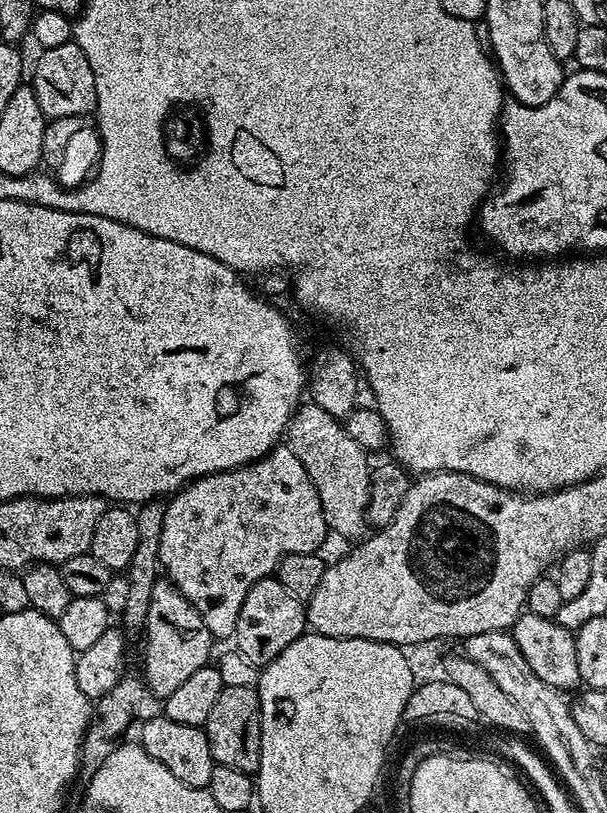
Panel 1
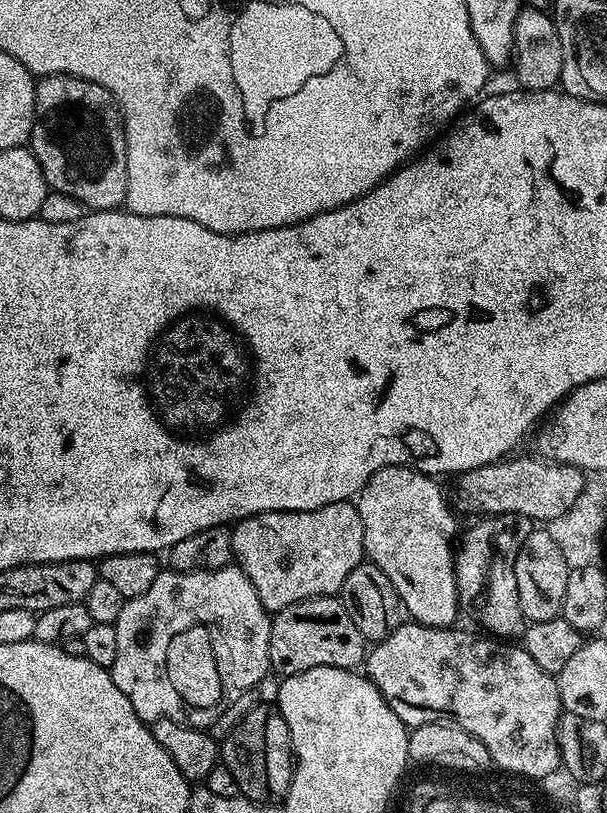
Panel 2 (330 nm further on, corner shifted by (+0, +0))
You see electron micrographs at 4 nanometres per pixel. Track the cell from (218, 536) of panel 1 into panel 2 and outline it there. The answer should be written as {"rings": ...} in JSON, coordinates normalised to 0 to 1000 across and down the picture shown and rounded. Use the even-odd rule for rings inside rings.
{"rings":[[[565,615],[524,627],[502,630],[440,630],[430,635],[407,635],[382,649],[382,681],[387,692],[412,711],[432,745],[443,755],[463,753],[471,745],[516,733],[554,733],[577,701],[600,688],[596,637],[585,619]]]}

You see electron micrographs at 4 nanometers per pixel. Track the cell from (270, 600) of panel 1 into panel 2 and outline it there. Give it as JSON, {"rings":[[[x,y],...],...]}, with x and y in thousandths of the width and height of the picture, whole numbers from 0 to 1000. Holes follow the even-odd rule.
{"rings":[[[516,733],[511,738],[494,738],[448,758],[442,814],[446,825],[463,833],[517,824],[517,819],[586,824],[601,812],[600,781],[590,770],[583,770],[583,760],[577,760],[567,742],[554,733]]]}

